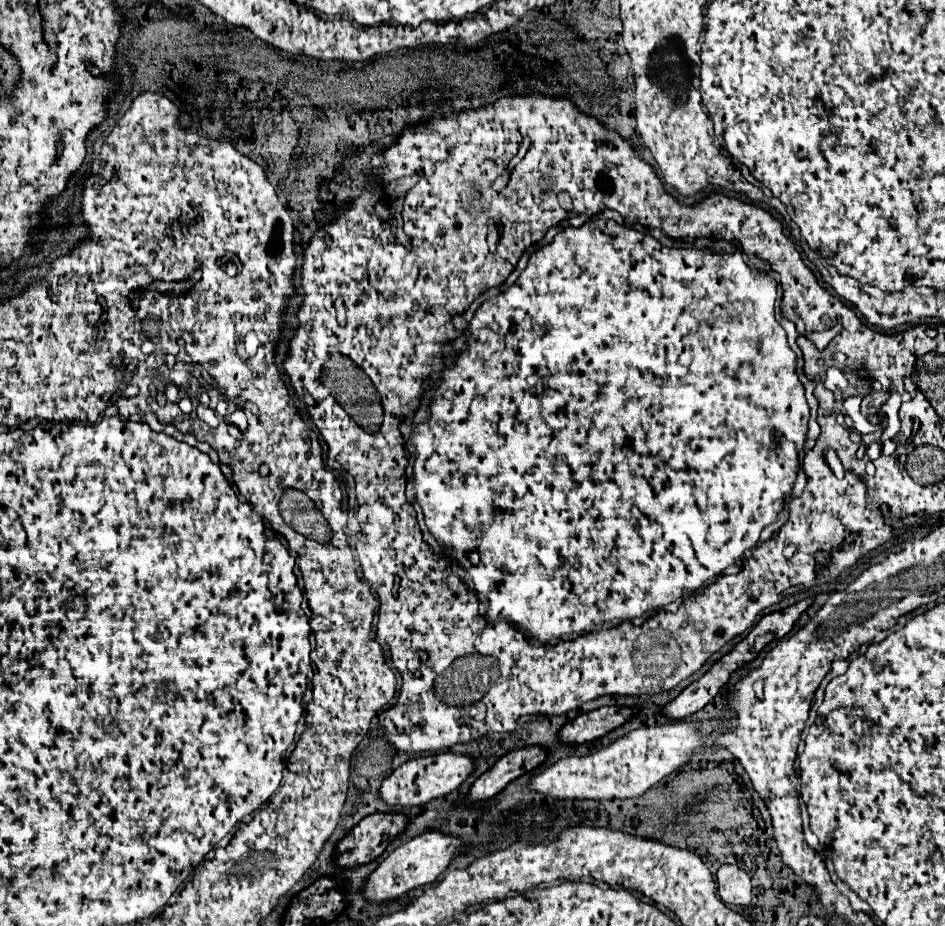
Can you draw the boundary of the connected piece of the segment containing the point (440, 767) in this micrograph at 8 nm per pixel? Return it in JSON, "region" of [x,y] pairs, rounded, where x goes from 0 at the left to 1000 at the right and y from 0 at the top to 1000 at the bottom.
{"region":[[[477,812],[462,814],[462,816],[443,816],[443,819],[429,823],[420,832],[416,832],[412,840],[405,842],[405,847],[401,851],[401,862],[410,870],[424,870],[424,873],[426,870],[446,870],[458,862],[479,855],[498,834],[501,834],[501,823],[496,816],[484,816]]]}

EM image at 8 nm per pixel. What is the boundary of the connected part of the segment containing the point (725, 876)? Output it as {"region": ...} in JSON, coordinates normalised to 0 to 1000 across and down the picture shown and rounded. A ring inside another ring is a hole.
{"region":[[[763,935],[759,940],[759,957],[767,976],[790,978],[795,974],[795,948],[782,935]]]}

